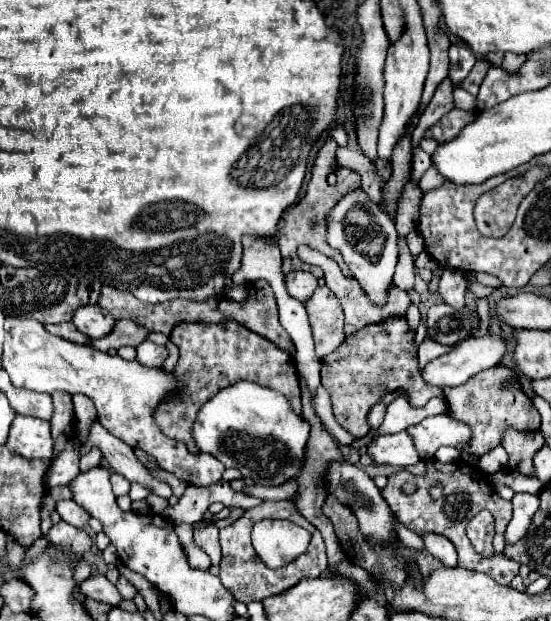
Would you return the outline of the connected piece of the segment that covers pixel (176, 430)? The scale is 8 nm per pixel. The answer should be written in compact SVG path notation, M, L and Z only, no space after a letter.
M225 320L213 326L181 322L173 328L169 338L179 348L179 362L173 370L177 374L175 378L179 380L179 388L165 402L161 402L161 406L153 414L153 420L165 436L185 440L185 444L191 446L193 454L197 454L197 448L191 438L191 426L197 408L205 398L209 400L209 396L213 396L217 390L237 380L249 380L281 392L291 404L293 412L301 414L301 390L295 362L291 356L285 356L285 352L281 352L275 344L269 344L269 340L261 340L261 336L249 332L247 328L241 328L241 324L233 320Z

